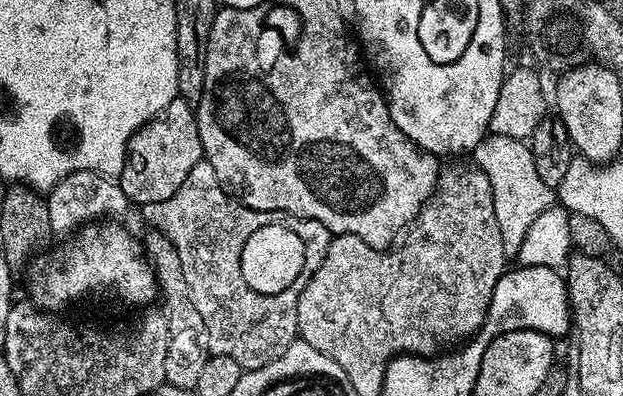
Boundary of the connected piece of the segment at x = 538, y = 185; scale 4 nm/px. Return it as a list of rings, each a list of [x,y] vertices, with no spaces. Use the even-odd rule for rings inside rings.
[[[488,134],[475,147],[473,159],[474,167],[480,168],[489,178],[489,186],[493,186],[493,214],[497,214],[497,227],[501,229],[501,246],[507,257],[518,257],[521,242],[525,242],[525,234],[529,234],[537,214],[556,203],[556,189],[541,182],[530,147],[520,137]]]

